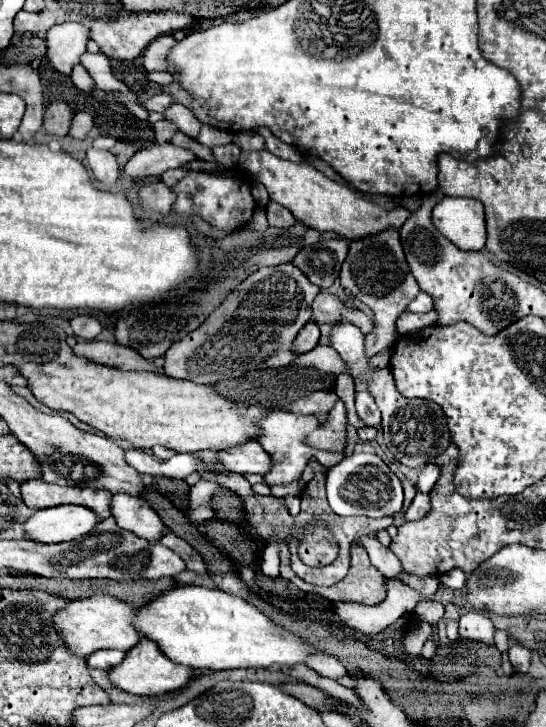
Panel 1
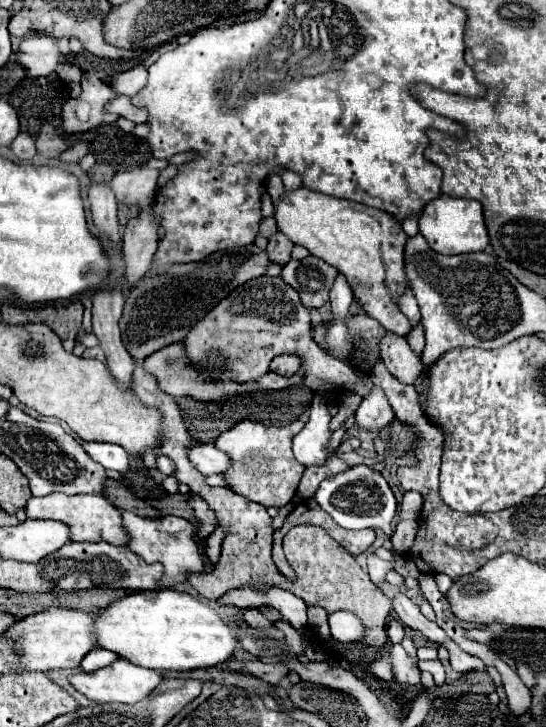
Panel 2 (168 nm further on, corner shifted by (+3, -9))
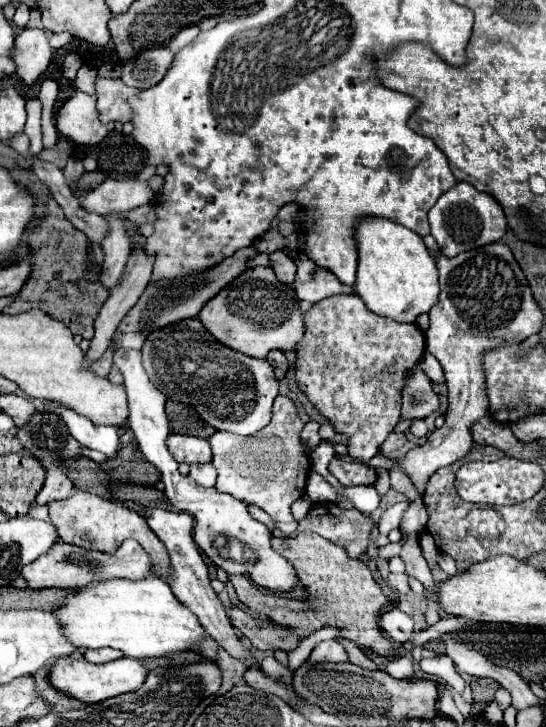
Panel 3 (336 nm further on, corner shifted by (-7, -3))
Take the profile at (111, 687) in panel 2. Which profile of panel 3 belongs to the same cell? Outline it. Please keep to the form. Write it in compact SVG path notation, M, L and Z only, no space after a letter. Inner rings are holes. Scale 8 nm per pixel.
M59 658L53 662L53 666L49 668L49 682L55 690L59 690L61 694L75 698L83 704L95 704L101 702L105 698L113 698L125 692L135 692L137 688L143 686L147 676L145 666L135 660L135 658L119 658L113 662L105 662L105 664L91 664L87 660L75 660L75 658Z

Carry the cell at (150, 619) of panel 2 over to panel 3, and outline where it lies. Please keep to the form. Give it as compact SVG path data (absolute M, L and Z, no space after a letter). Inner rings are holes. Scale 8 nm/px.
M147 576L137 582L135 580L103 580L103 582L79 586L53 612L55 612L55 618L59 620L63 636L67 636L67 640L71 640L71 644L75 644L79 652L109 646L109 648L117 648L125 652L125 656L129 658L143 660L151 656L167 656L173 652L195 650L199 648L199 640L207 638L197 616L189 608L185 608L173 596L169 584L157 576Z

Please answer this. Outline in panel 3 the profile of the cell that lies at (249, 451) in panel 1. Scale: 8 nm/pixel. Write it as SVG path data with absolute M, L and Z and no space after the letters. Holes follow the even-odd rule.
M171 434L171 436L167 436L167 448L171 448L171 456L177 462L205 464L205 462L211 462L211 458L213 458L209 440L195 438L195 436Z

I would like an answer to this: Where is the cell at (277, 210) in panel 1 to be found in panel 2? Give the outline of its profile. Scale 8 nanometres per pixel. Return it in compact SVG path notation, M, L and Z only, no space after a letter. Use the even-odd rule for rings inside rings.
M279 230L269 238L267 244L267 254L271 258L271 262L281 262L287 264L291 260L291 250L293 250L293 242L289 242L289 238L285 238L285 234L281 234Z

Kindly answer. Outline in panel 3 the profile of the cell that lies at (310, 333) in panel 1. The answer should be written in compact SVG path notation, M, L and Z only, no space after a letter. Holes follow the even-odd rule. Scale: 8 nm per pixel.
M279 350L269 352L269 354L267 354L267 362L273 366L273 370L275 370L275 378L277 378L277 380L281 380L281 378L285 376L285 372L289 370L289 362L287 362L285 354L279 352Z

